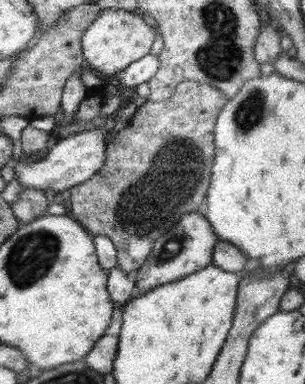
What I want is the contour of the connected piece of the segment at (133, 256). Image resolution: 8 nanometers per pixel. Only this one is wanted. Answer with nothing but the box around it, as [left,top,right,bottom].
[70,81,229,272]

